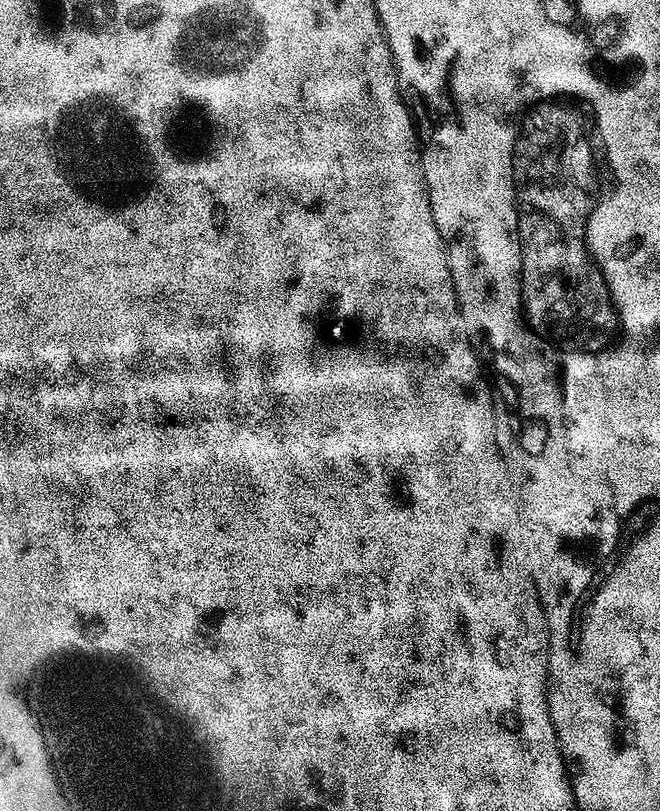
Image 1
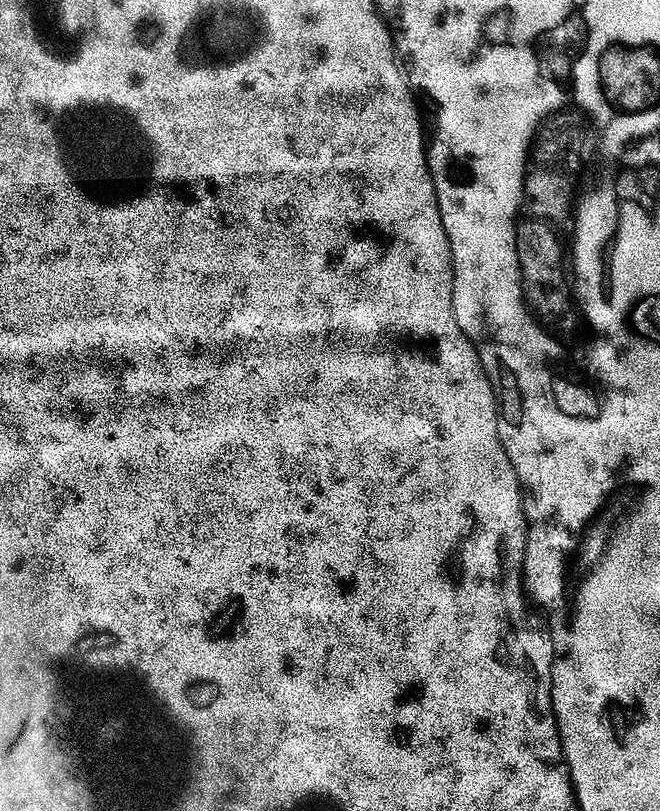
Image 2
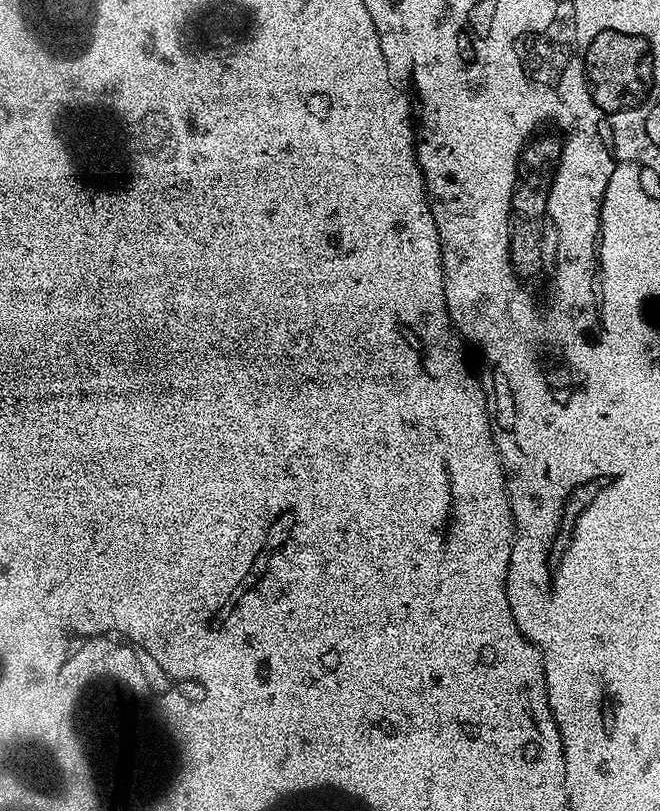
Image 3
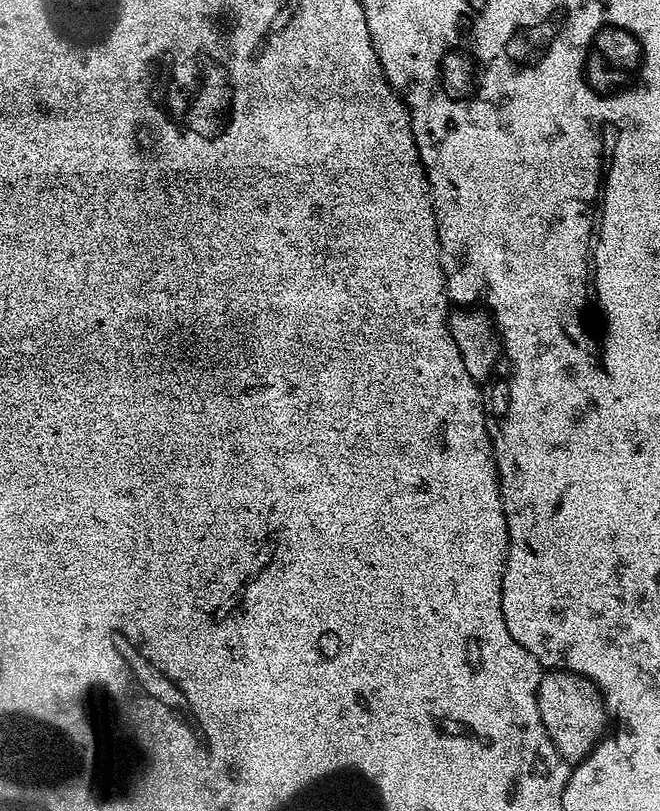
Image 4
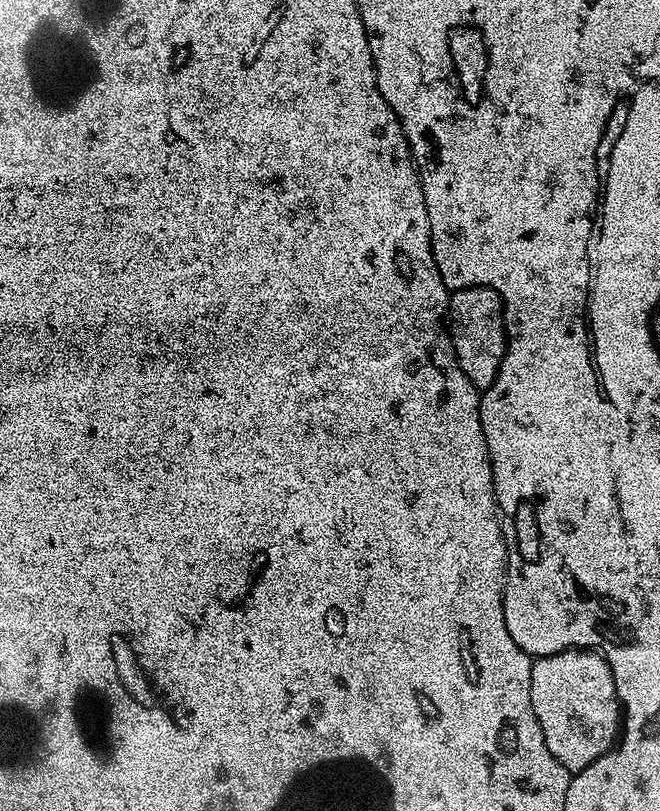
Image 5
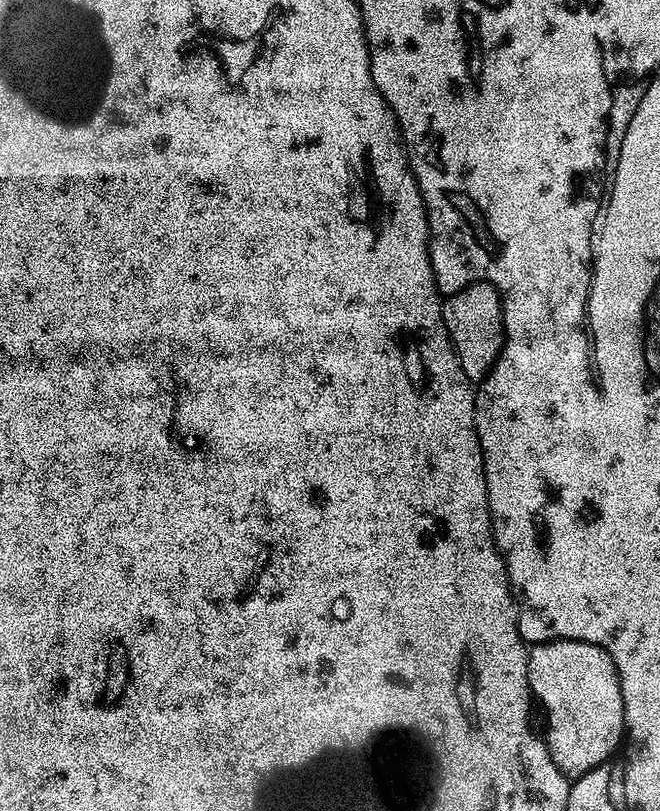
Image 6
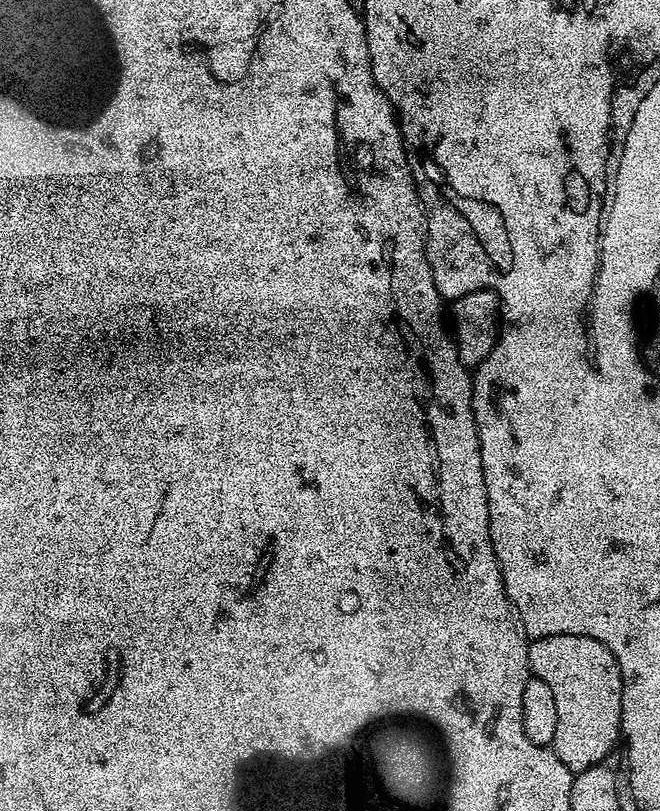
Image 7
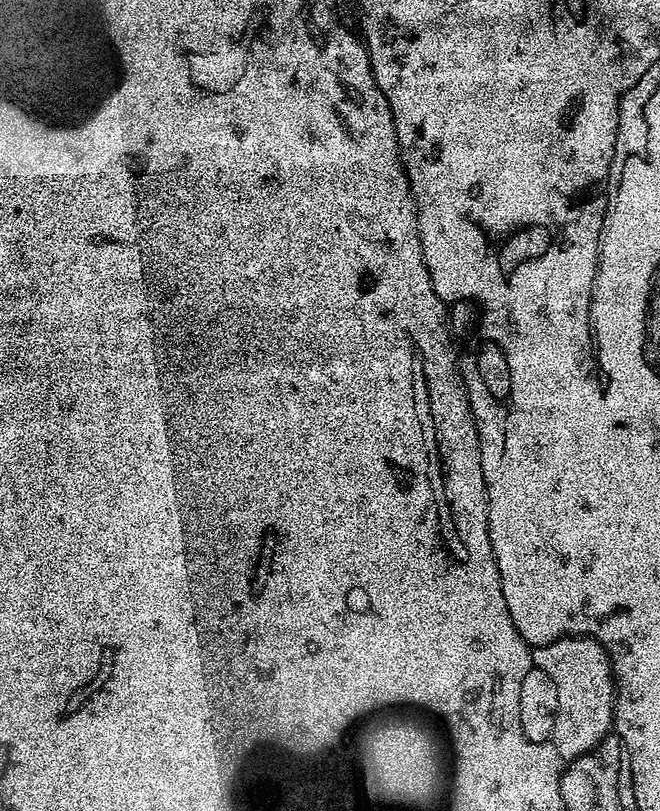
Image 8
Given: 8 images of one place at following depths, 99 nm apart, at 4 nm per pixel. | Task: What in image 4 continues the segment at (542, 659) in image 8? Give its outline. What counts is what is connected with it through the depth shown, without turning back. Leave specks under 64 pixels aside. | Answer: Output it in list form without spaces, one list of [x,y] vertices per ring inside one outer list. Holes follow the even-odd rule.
[[[567,670],[545,673],[538,690],[538,708],[543,725],[564,760],[576,764],[584,760],[606,732],[608,709],[596,685],[584,676]]]

